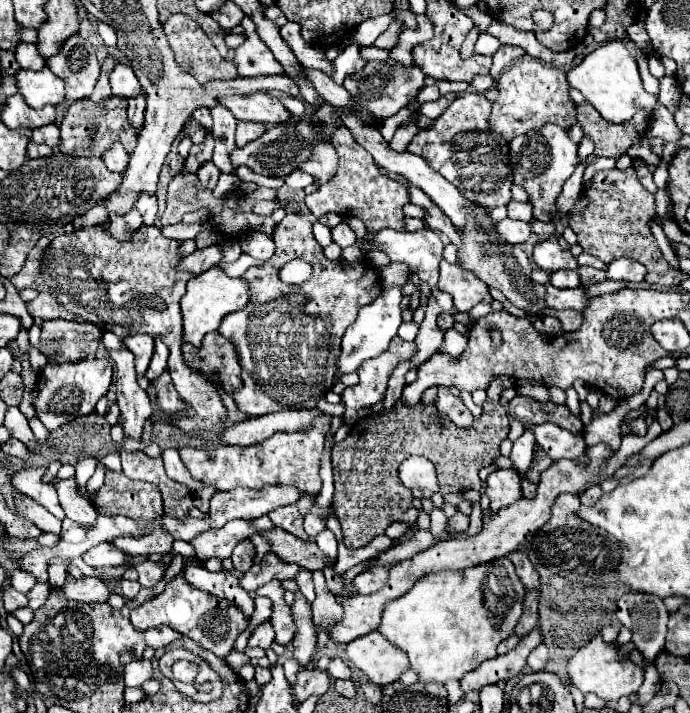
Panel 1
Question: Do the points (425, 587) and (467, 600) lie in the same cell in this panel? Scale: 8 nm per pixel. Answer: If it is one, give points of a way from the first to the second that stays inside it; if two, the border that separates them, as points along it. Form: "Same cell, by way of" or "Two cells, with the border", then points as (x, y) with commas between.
Same cell, by way of (446, 601)

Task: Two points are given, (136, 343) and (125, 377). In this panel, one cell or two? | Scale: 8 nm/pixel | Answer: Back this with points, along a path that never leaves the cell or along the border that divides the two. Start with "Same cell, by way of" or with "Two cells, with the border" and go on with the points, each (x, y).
Two cells, with the border (122, 345), (124, 345), (128, 350), (130, 350), (130, 352), (134, 355), (134, 366), (137, 376)

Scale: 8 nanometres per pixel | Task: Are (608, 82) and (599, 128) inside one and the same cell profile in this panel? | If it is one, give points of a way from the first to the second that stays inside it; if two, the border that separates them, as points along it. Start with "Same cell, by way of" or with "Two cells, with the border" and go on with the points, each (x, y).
Two cells, with the border (586, 103), (590, 103), (596, 108), (602, 115), (602, 118), (614, 124), (623, 124), (631, 120), (634, 114), (639, 113), (639, 111), (652, 114)

